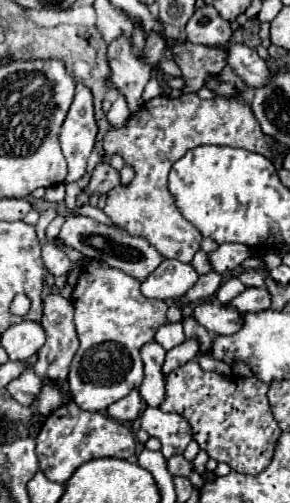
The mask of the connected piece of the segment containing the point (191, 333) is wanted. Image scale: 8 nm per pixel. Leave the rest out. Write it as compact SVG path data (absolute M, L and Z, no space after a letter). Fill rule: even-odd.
M188 316L184 320L184 334L186 334L186 338L196 338L200 342L198 354L208 354L210 352L210 348L212 348L212 334L202 324L198 324L192 316Z

